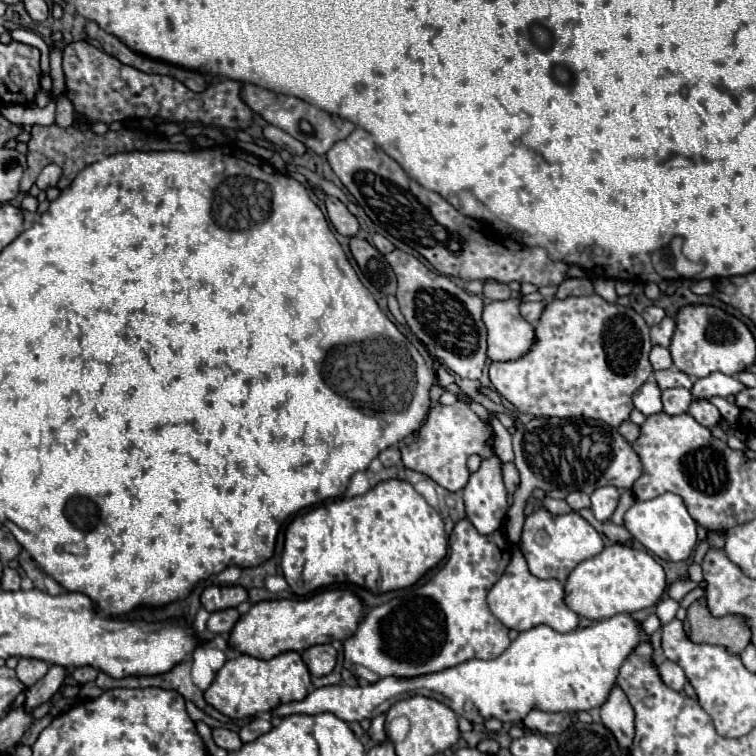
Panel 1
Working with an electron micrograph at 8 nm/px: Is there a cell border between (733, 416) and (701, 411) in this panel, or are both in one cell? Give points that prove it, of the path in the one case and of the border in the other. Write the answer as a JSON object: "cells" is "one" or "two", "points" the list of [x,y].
{"cells":"two","points":[[706,399],[706,401],[710,402],[711,404],[714,404],[714,406],[718,408],[724,420]]}

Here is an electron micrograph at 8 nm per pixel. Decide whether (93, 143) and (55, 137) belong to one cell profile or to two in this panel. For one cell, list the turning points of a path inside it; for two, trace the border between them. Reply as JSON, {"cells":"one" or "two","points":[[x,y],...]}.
{"cells":"one","points":[[74,143]]}

